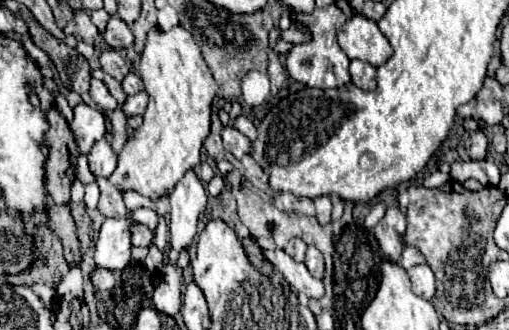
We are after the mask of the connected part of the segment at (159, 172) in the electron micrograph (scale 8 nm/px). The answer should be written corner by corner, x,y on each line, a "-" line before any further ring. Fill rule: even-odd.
177,25
169,31
163,31
159,27
149,31
145,49
141,53
139,77
143,79
145,91
149,93
149,105
143,115
143,125
135,131
135,137
125,143
121,157
119,157
119,165
113,171
113,175
109,177
109,181
115,183
115,187
119,191
135,189
141,195
155,201
163,195
169,195
171,187
189,169
193,169
199,163
199,153
201,153
203,141
207,139
207,135
211,131
211,105
219,91
219,85
215,83
215,77
211,75
211,71
201,55
201,47
195,43
193,35
187,29
183,29
181,25

